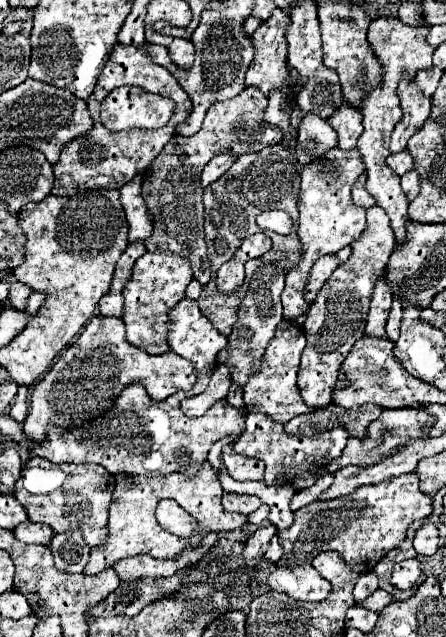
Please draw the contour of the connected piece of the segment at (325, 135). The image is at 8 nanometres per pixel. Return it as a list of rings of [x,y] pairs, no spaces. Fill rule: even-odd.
[[[307,114],[301,120],[295,156],[301,164],[311,164],[313,160],[325,156],[329,148],[337,146],[337,132],[331,124],[317,114]]]

